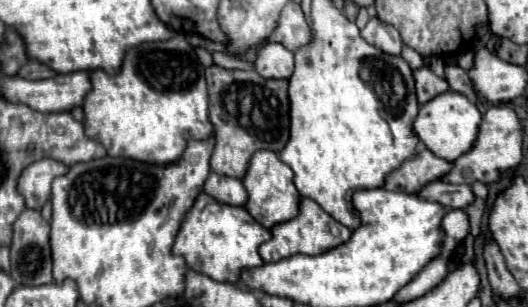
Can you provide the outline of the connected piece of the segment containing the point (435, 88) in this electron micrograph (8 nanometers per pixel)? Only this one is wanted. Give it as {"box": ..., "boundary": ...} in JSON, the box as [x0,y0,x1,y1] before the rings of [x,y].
{"box":[414,68,450,104],"boundary":[[[430,68],[414,70],[414,80],[416,80],[416,94],[418,94],[420,104],[426,104],[434,96],[450,90],[448,82],[444,78],[438,78]]]}

